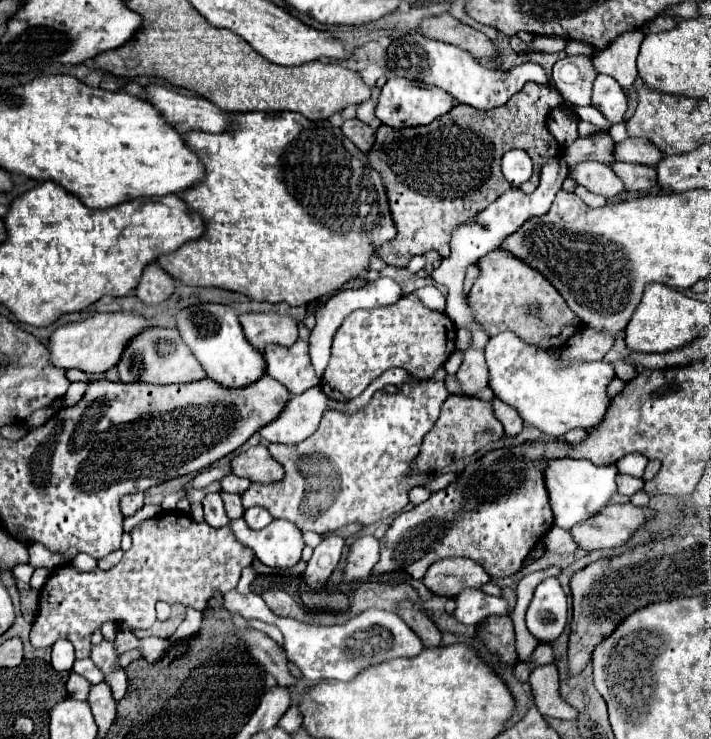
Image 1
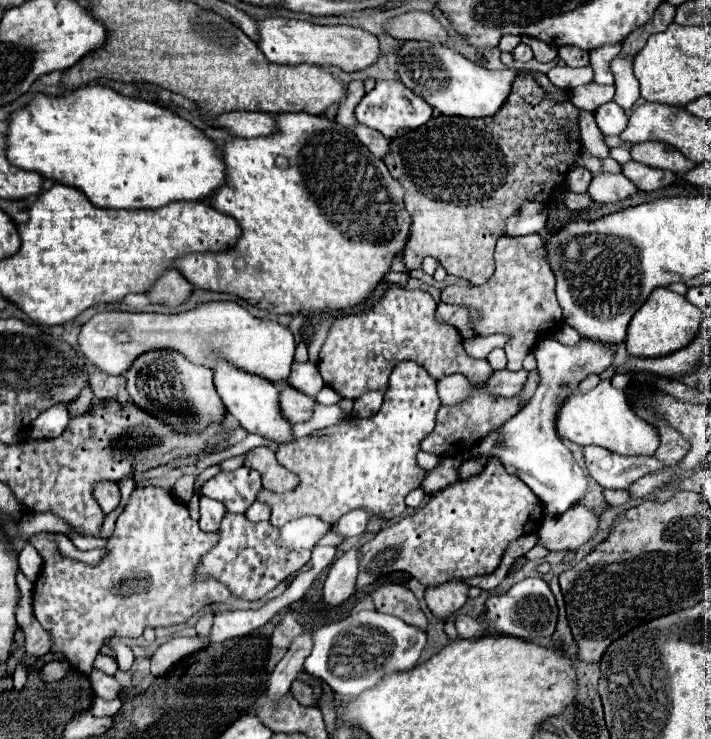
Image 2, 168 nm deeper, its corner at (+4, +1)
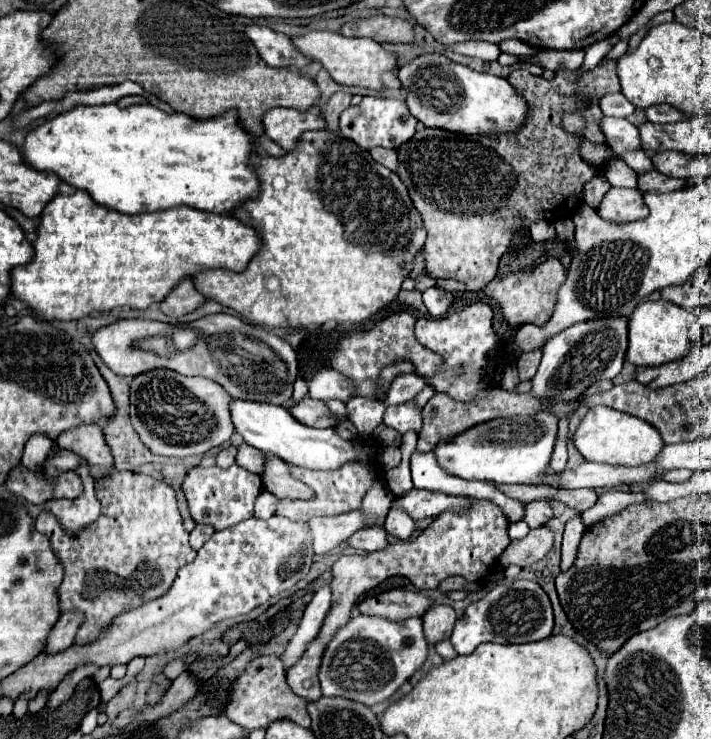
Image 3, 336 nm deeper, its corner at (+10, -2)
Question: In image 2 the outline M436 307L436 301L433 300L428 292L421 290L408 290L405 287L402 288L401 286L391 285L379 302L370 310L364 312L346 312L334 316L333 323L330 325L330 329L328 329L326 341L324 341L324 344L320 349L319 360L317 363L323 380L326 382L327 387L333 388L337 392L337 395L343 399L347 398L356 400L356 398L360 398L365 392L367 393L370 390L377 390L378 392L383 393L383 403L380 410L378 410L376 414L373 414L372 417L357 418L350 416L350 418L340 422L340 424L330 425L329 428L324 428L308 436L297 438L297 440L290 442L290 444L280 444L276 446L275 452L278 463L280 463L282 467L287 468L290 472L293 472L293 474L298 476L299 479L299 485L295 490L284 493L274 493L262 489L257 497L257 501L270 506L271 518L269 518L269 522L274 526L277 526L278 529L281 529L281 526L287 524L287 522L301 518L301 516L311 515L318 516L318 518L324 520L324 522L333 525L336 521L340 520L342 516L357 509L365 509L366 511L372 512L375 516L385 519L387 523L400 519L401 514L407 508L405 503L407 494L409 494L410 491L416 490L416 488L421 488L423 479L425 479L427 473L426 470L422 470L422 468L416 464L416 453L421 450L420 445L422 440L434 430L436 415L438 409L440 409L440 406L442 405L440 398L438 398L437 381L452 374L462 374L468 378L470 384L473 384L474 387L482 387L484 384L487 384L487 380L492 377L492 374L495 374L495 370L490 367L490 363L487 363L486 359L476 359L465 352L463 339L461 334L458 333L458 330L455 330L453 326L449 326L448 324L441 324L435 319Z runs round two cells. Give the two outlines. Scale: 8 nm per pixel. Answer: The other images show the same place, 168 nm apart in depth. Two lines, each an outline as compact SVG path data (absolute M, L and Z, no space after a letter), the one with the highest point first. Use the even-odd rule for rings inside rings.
M391 285L379 302L364 312L346 312L336 314L328 335L320 349L318 369L327 387L333 388L339 397L356 400L370 390L385 393L389 378L396 365L403 361L412 361L438 381L452 374L462 374L474 387L482 387L495 374L486 359L476 359L464 350L463 339L458 330L448 324L441 324L435 319L436 301L428 292L408 290L405 287Z
M403 361L393 368L389 378L389 386L383 393L380 410L372 417L362 418L350 416L340 424L330 425L308 436L297 438L290 444L276 446L276 458L282 467L298 476L299 485L295 490L284 493L269 492L262 489L257 501L268 504L271 509L271 522L278 529L301 516L318 516L328 524L335 524L342 516L353 510L365 509L386 522L399 520L407 506L405 498L410 491L421 488L427 473L416 464L416 453L421 450L422 440L434 430L436 415L442 405L438 398L437 381L412 361Z

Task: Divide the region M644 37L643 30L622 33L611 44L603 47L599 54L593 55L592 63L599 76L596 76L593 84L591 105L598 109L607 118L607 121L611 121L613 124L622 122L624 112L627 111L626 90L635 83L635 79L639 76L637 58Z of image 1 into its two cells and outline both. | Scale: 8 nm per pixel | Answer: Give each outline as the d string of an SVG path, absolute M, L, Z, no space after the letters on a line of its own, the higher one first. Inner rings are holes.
M643 30L622 33L616 37L599 54L593 55L592 63L597 73L613 77L623 90L628 90L639 76L637 58L644 37Z
M599 74L593 84L591 105L598 109L607 121L613 124L620 123L628 108L626 91L613 77Z

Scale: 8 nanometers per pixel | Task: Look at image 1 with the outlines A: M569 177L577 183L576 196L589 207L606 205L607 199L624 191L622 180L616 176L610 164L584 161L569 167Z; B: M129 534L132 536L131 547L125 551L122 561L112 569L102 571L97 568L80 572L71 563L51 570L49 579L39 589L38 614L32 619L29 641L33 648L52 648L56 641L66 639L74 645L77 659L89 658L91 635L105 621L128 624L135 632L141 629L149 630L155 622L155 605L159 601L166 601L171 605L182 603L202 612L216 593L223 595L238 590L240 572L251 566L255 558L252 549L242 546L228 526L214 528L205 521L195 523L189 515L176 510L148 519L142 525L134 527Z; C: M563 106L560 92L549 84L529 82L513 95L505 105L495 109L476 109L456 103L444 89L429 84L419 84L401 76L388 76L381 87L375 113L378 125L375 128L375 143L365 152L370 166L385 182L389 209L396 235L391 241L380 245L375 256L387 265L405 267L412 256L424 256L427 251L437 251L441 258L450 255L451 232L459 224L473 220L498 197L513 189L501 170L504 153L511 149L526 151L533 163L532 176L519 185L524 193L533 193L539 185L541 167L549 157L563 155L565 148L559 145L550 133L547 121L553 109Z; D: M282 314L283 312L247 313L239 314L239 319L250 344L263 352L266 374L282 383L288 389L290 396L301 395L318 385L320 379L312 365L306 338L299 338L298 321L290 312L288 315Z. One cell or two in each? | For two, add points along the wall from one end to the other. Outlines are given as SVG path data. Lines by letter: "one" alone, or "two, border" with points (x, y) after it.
A: two, border (577, 185), (585, 186), (591, 192), (601, 194), (607, 198)
B: one
C: two, border (456, 103), (448, 112), (427, 124), (395, 127), (378, 123)
D: two, border (298, 337), (287, 346), (270, 343), (263, 351)

